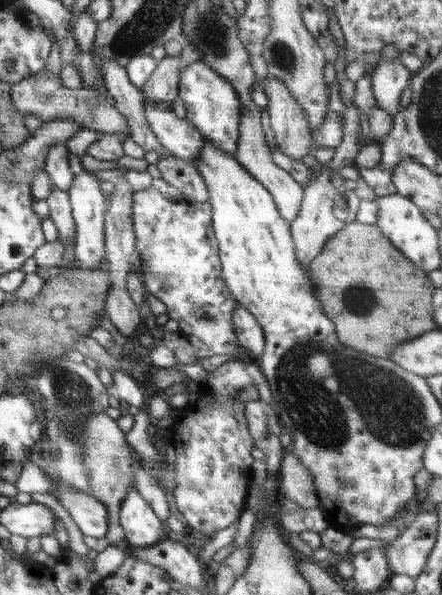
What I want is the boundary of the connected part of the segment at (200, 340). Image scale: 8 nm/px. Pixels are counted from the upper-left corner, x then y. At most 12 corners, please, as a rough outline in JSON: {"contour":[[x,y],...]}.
{"contour":[[131,200],[148,295],[199,361],[239,343],[208,202]]}

